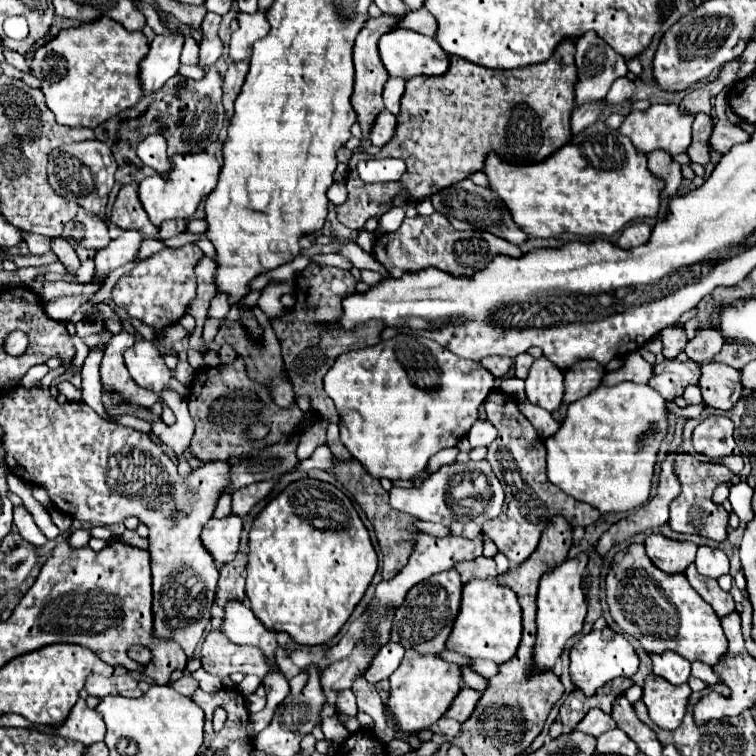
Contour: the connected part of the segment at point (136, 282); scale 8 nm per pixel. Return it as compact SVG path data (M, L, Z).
M185 244L181 248L163 248L161 252L141 260L131 272L123 274L113 288L113 300L117 306L125 308L133 318L145 322L155 332L165 330L175 324L185 312L187 304L195 298L195 266L203 252L195 244Z

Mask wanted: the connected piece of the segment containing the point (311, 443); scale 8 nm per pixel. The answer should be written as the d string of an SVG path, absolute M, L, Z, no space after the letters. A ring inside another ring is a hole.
M320 420L309 430L300 434L300 442L296 451L299 460L309 458L318 446L326 443L326 430L328 425L329 423L326 420Z

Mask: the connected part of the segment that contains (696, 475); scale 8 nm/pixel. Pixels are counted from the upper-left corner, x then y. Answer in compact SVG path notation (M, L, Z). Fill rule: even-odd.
M679 454L675 458L675 474L677 474L679 482L681 482L681 494L669 506L669 512L671 512L669 526L675 532L699 534L699 536L711 538L715 542L723 542L727 538L729 514L721 504L715 504L711 500L711 496L713 496L713 490L717 488L717 484L729 482L733 478L733 474L727 468L725 470L721 468L721 472L715 472L715 470L717 470L717 464L699 462L695 458L691 458L689 454Z

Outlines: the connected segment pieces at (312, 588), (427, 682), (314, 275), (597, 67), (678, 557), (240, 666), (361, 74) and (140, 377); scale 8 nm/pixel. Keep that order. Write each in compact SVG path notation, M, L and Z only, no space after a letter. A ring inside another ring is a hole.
M309 478L297 480L265 506L249 532L249 608L267 630L287 632L295 644L325 644L339 634L355 606L361 602L377 572L377 562L377 552L371 544L369 532L359 520L351 500L333 484Z
M407 652L401 660L399 668L389 676L391 680L391 694L389 694L389 708L385 714L393 712L397 718L397 726L407 732L417 732L433 726L451 706L451 700L463 688L461 666L445 662L435 654L419 654Z
M311 262L303 274L297 276L297 286L295 286L295 308L279 320L273 320L275 324L275 334L281 340L281 350L283 350L283 360L285 360L285 370L289 378L293 380L295 394L307 394L311 398L313 410L317 412L319 418L327 418L329 422L337 422L337 410L329 396L323 390L323 376L327 370L333 366L339 354L347 350L359 350L367 346L375 346L381 342L381 332L385 324L379 324L379 320L369 320L367 324L359 324L359 328L353 328L353 332L339 332L339 328L315 328L315 324L335 324L339 320L339 304L343 296L355 294L357 280L351 272L341 270L341 268L331 268L323 264Z
M593 32L581 36L575 44L575 104L591 104L591 100L603 100L607 88L619 78L627 76L627 64L617 52L597 38Z
M651 534L645 542L647 556L651 562L667 574L683 574L689 564L695 562L697 546L691 542L675 542L665 536Z
M211 630L201 646L201 666L209 674L219 678L233 672L255 674L265 678L269 672L279 670L275 662L267 662L267 656L255 646L239 646L227 640L221 630Z
M381 14L379 18L369 18L367 24L361 28L355 46L353 46L353 64L355 64L355 88L353 88L353 96L351 96L351 104L357 112L357 120L361 124L363 130L363 140L369 140L369 130L375 122L375 116L383 110L383 100L381 100L381 92L383 92L383 84L387 82L387 70L383 68L383 62L379 58L379 50L377 50L377 42L379 38L387 32L393 30L399 24L399 16L385 16Z
M137 340L127 352L125 352L125 366L131 374L131 378L143 386L149 388L157 394L161 394L163 388L171 386L171 389L179 393L190 394L190 388L181 384L175 378L171 378L169 368L163 362L161 352L157 346L149 340Z

